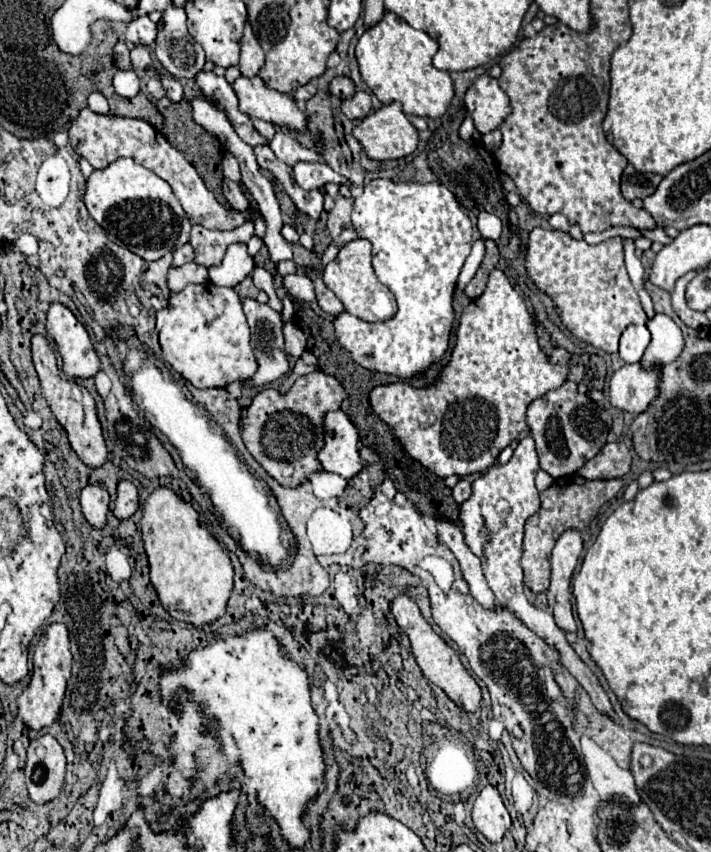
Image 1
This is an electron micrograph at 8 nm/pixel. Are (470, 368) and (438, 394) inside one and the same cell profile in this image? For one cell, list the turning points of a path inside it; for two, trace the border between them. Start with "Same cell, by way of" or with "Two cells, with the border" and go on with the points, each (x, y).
Same cell, by way of (456, 378)

